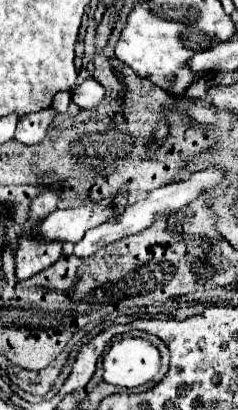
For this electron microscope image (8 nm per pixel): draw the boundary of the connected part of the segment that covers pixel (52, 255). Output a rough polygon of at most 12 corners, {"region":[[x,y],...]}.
{"region":[[22,234],[16,250],[16,278],[26,280],[52,266],[62,244],[34,242]]}

